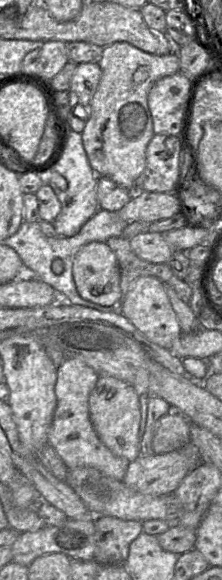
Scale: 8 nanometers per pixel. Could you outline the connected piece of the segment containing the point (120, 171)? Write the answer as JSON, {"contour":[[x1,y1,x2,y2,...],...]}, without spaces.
{"contour":[[116,42,99,49,98,65,102,76,89,107,89,116,81,137,91,168,117,185,134,190,136,180,146,167,146,149,153,138,153,121,148,94,155,83,180,70,177,53,157,56,129,43]]}

